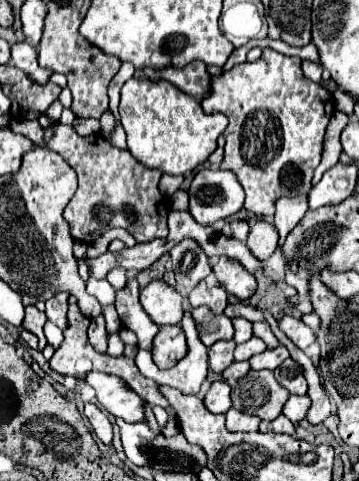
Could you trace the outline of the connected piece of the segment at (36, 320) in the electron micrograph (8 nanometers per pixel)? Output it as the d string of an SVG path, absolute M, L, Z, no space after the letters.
M25 307L25 319L23 319L23 329L35 333L39 337L39 349L43 349L47 345L47 339L43 335L43 325L45 325L47 317L43 311L39 311L37 307Z

